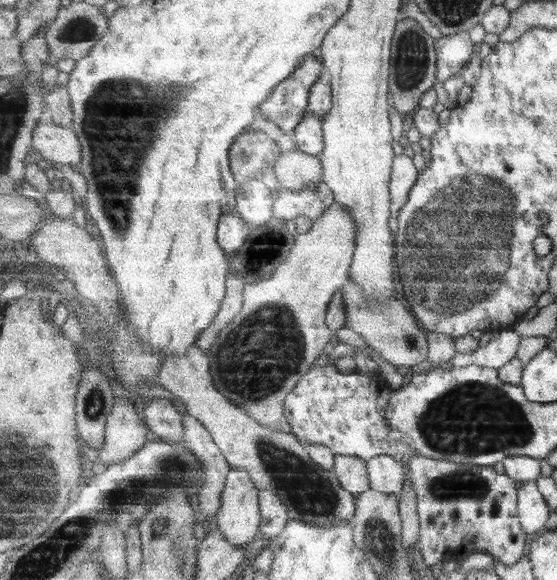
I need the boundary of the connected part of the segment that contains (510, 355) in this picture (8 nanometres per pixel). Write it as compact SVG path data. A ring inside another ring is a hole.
M513 328L500 330L497 338L490 340L486 346L480 347L476 352L472 354L457 352L450 366L480 365L500 370L517 355L521 340L522 335L519 335Z

